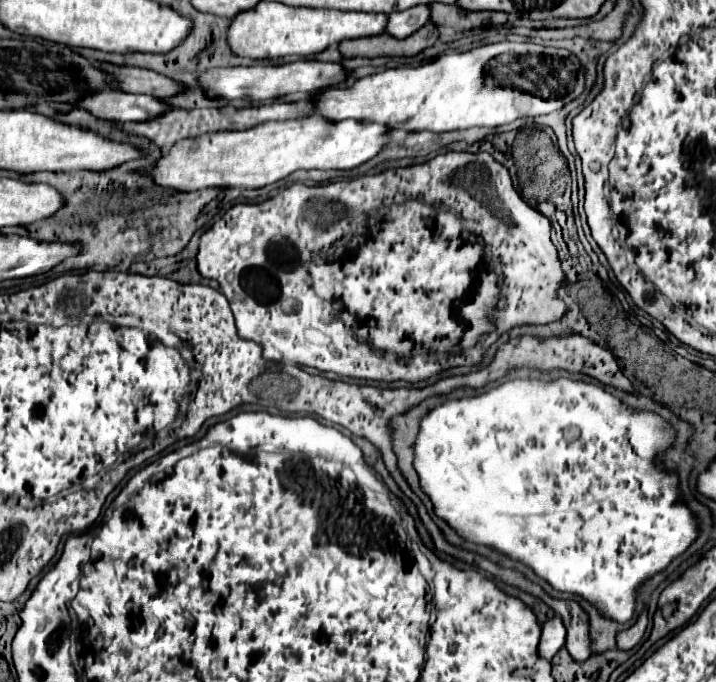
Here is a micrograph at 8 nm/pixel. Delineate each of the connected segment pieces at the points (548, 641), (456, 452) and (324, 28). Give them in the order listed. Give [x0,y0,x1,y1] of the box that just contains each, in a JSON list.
[[538,615,566,661],[414,379,698,621],[226,1,386,59]]

